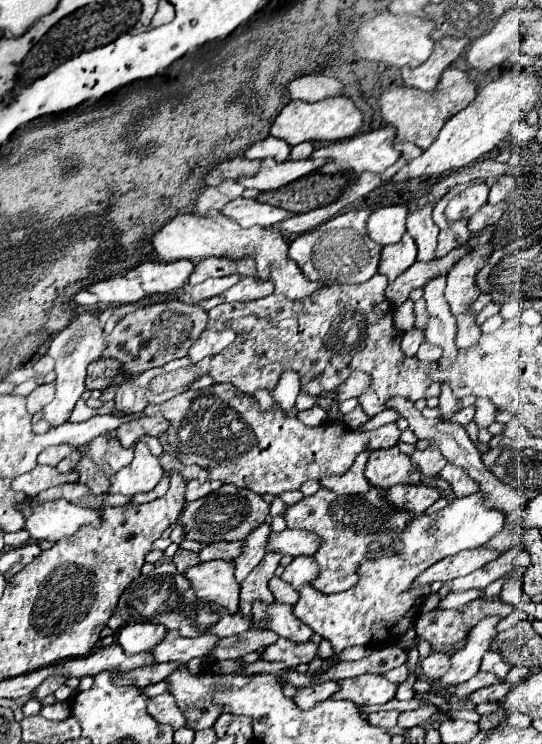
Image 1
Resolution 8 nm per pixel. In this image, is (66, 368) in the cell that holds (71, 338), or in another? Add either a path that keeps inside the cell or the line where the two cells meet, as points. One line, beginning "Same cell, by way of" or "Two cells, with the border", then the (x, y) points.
Same cell, by way of (61, 354)

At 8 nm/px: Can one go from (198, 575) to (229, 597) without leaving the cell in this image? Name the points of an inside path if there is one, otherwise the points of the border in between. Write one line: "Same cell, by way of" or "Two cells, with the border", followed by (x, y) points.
Same cell, by way of (214, 586)

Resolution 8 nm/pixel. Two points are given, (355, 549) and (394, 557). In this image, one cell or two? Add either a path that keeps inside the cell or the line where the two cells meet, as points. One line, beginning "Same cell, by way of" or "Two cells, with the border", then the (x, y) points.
Two cells, with the border (358, 570), (364, 559), (375, 559), (384, 551), (387, 551), (387, 548), (390, 548), (391, 544), (394, 544), (394, 541), (398, 538)

